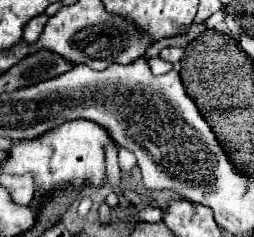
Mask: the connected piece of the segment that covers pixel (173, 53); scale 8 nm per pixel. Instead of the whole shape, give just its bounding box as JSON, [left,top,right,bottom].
[160,46,184,64]

